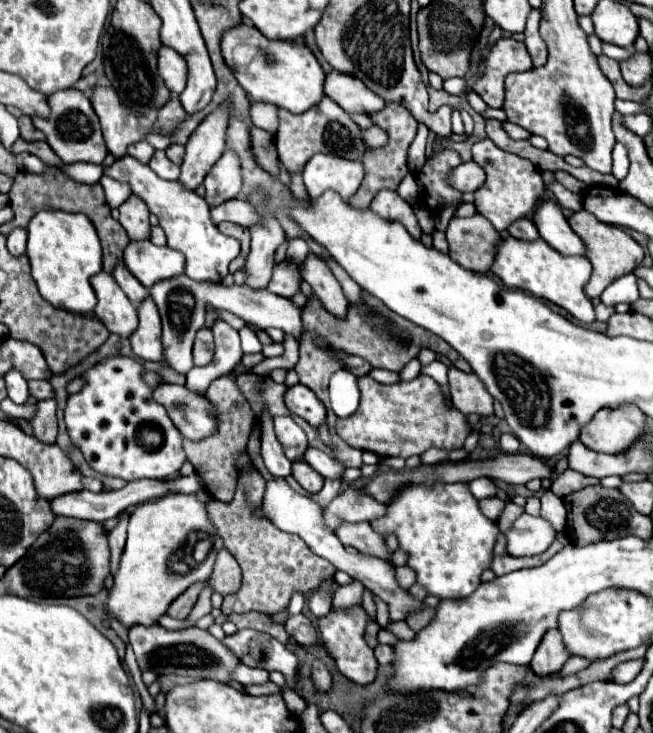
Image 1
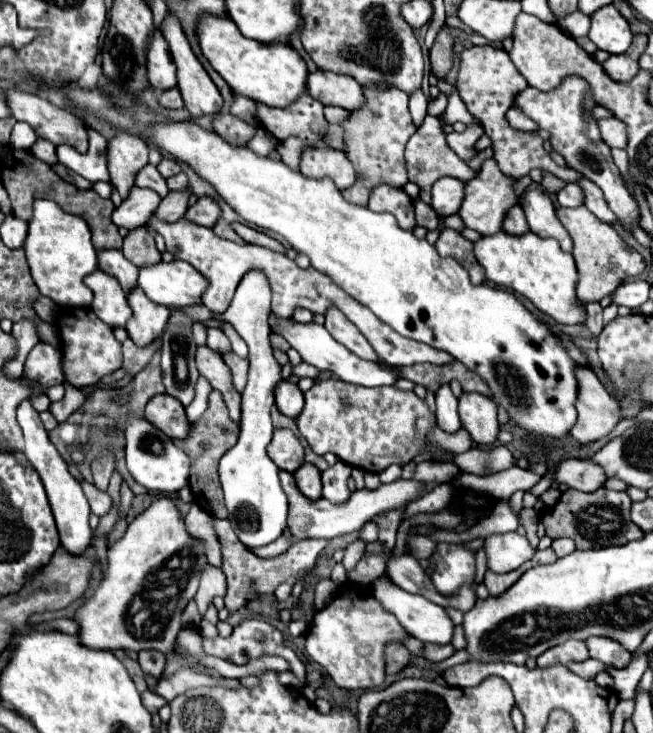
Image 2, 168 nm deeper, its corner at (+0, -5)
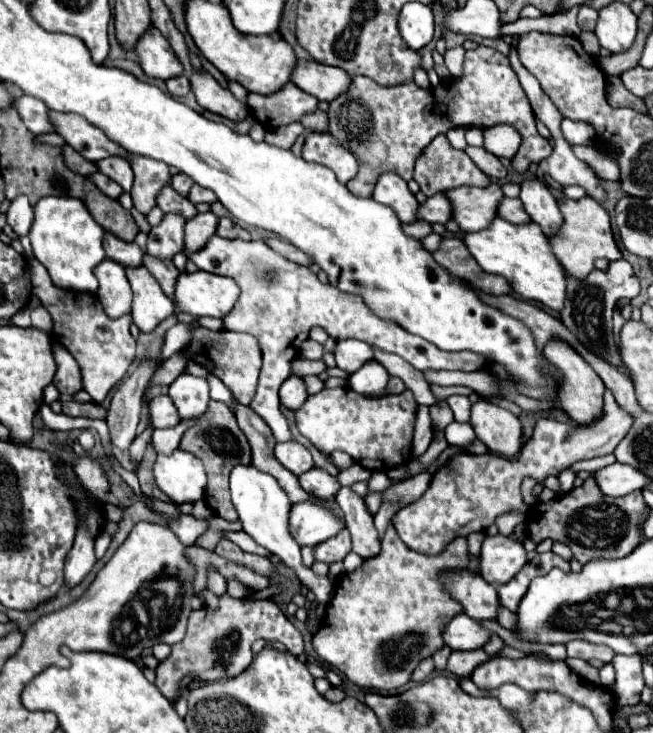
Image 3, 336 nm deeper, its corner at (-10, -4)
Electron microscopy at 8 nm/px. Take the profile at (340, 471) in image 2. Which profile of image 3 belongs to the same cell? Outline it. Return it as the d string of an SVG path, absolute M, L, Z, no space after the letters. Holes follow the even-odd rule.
M341 487L335 501L345 513L345 523L353 539L353 551L363 559L377 557L381 553L381 539L373 527L373 517L367 513L363 497L353 493L349 487Z

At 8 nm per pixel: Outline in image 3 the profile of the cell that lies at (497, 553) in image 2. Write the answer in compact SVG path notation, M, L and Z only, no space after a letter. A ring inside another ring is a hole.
M487 535L481 547L481 571L479 575L491 585L503 585L519 573L527 563L527 553L521 543L503 537Z

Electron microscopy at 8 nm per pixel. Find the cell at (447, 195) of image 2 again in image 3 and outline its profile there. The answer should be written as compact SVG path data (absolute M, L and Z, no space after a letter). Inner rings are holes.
M437 193L435 197L427 199L425 203L419 205L417 209L417 221L425 221L425 223L447 223L451 219L451 205L447 201L447 197L443 197L443 193Z

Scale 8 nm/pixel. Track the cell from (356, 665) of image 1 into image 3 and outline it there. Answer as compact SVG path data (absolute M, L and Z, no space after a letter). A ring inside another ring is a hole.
M389 523L383 541L381 541L383 553L375 559L363 561L363 565L353 571L339 577L335 595L327 607L327 615L319 627L319 631L313 637L313 647L317 655L339 669L349 681L353 681L359 687L367 689L397 689L411 681L413 669L427 657L433 657L439 649L445 647L443 631L447 627L447 621L451 621L455 615L463 613L463 607L459 601L451 597L447 589L439 583L439 573L447 571L465 571L467 569L467 539L457 537L451 541L439 557L427 557L421 553L411 551L397 535L393 523Z

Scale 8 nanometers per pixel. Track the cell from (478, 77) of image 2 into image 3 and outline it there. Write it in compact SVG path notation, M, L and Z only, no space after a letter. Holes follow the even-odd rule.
M491 47L467 51L461 77L441 81L437 87L429 89L421 89L415 81L381 87L373 79L355 75L349 89L329 103L327 115L329 133L339 145L351 151L359 163L359 173L347 183L347 189L357 197L371 197L375 181L383 171L395 171L409 181L417 157L437 135L447 131L445 127L487 129L499 123L513 125L523 137L517 155L511 159L519 173L525 173L533 163L541 163L553 151L549 141L541 137L535 127L529 99L521 89L509 59Z

